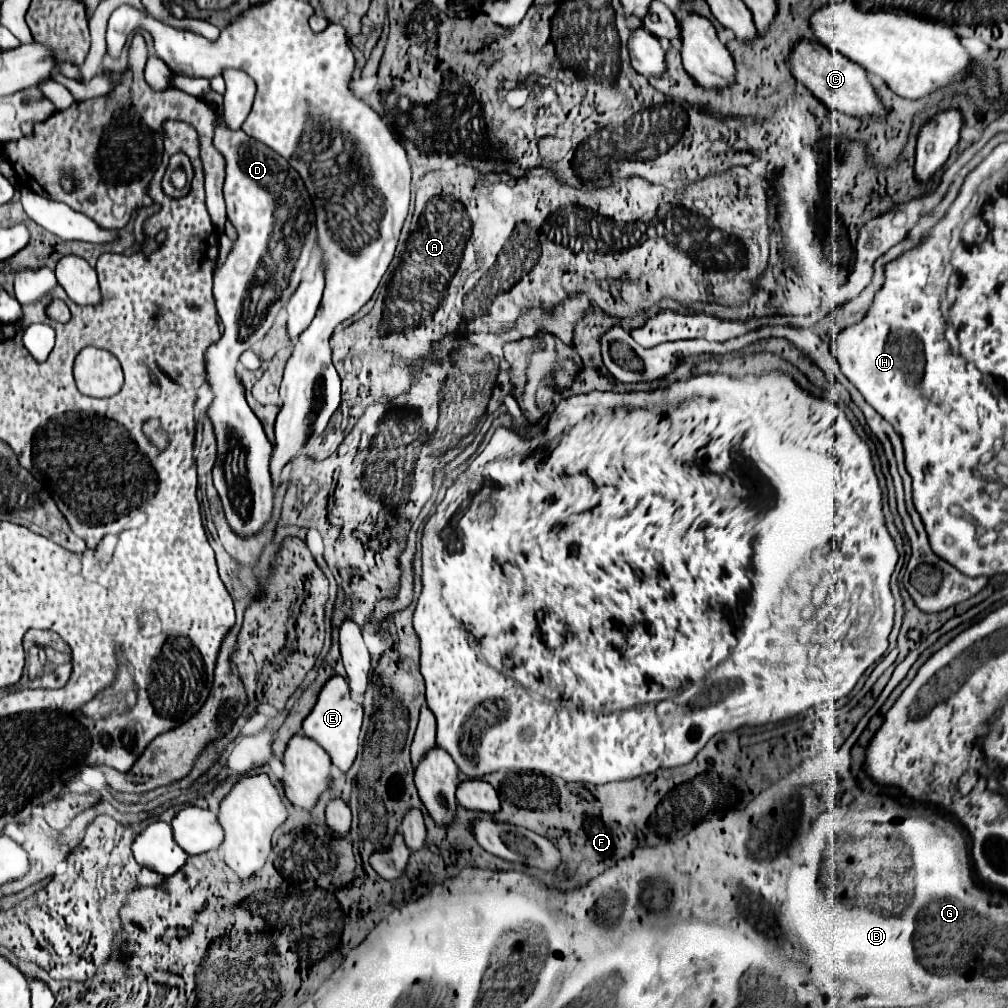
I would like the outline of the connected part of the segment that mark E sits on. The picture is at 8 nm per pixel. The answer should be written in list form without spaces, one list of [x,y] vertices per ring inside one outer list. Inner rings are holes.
[[[331,676],[321,688],[315,706],[303,720],[303,732],[305,736],[313,738],[331,756],[331,762],[339,770],[347,772],[357,756],[357,734],[361,732],[361,716],[363,716],[363,708],[351,698],[347,680],[341,676]]]

